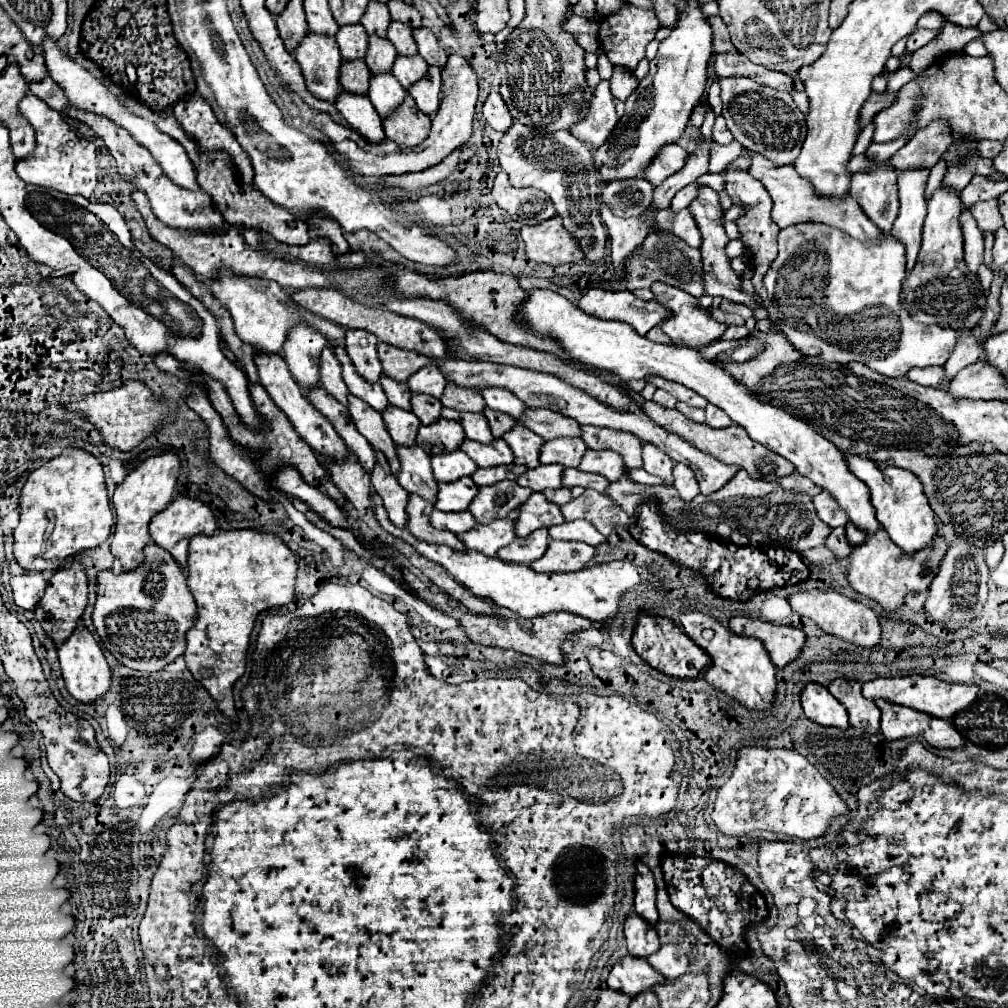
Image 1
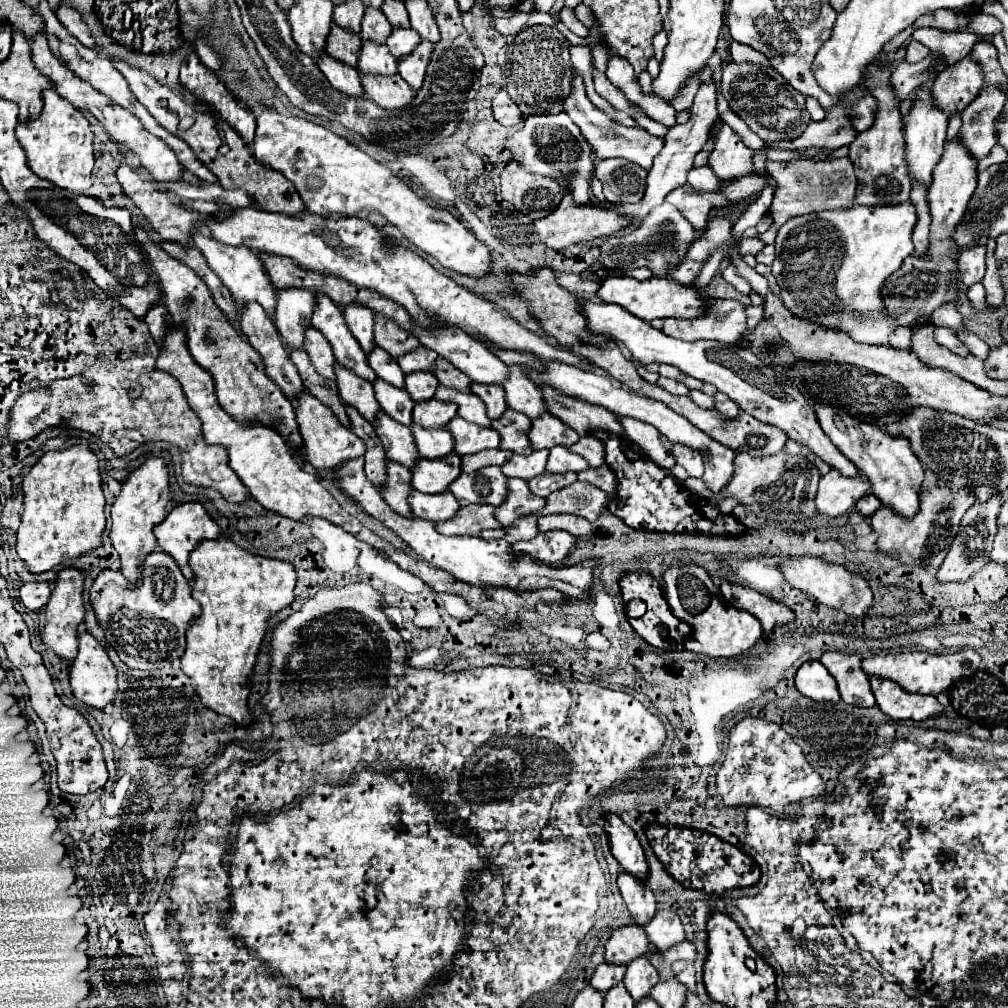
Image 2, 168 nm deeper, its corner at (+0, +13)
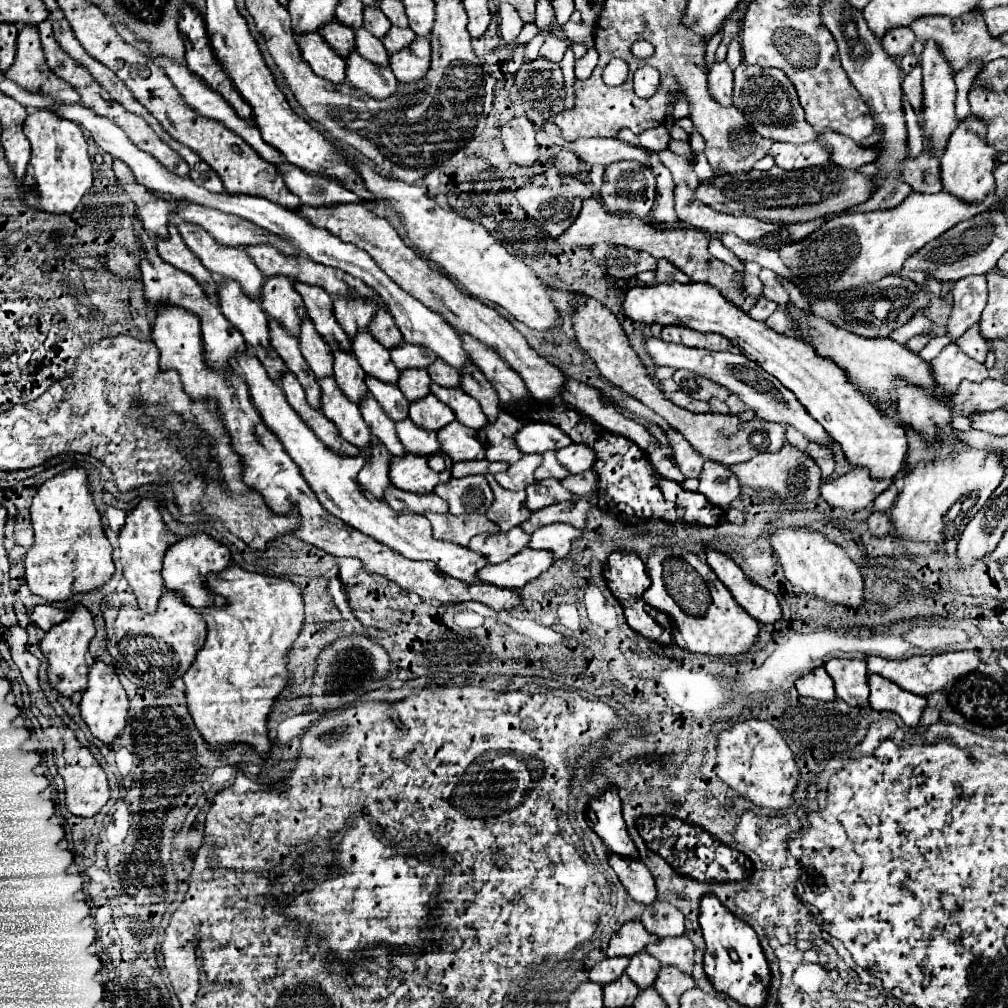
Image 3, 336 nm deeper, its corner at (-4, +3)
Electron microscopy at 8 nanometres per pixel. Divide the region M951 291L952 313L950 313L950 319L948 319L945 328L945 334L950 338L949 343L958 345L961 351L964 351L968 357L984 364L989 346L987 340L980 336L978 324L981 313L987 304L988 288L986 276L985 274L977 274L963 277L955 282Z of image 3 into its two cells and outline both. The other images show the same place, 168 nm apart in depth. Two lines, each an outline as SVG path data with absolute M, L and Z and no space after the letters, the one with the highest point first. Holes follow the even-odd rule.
M977 274L963 277L955 282L951 291L952 313L950 313L950 319L947 321L945 334L950 338L949 343L955 344L959 337L964 336L967 329L973 327L974 324L978 325L980 322L980 316L985 309L988 297L986 276L985 274Z
M977 324L967 329L964 336L956 340L955 345L958 345L961 351L964 351L971 359L978 361L978 363L985 363L984 361L986 361L989 346L987 340L984 340L982 336L980 336L980 330Z

